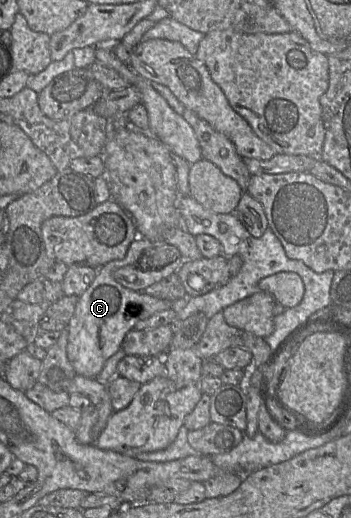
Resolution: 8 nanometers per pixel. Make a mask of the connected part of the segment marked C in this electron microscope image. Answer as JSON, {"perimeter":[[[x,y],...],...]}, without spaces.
{"perimeter":[[[138,236],[130,244],[126,256],[100,267],[94,281],[78,297],[74,314],[67,328],[67,356],[77,375],[97,378],[105,362],[121,349],[124,337],[137,322],[171,308],[171,301],[130,290],[119,284],[113,277],[116,269],[127,265],[136,265],[139,258],[146,254],[153,245],[155,244],[147,238]]]}

